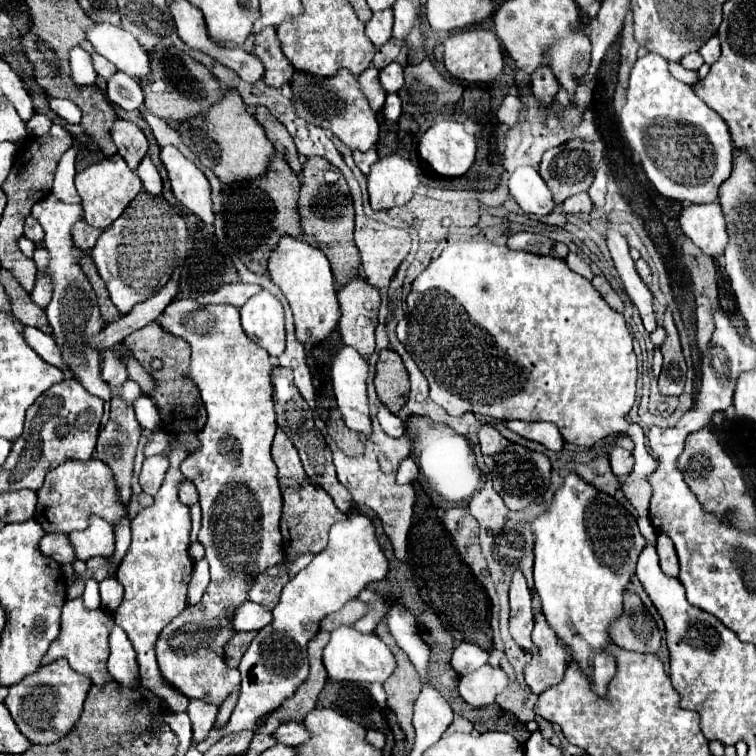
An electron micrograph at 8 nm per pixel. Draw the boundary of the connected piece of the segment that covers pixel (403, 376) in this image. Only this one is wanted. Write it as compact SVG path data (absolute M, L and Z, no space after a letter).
M382 350L380 360L376 364L376 380L374 380L378 398L384 406L388 406L394 414L402 410L410 394L408 372L404 370L402 358L394 350Z

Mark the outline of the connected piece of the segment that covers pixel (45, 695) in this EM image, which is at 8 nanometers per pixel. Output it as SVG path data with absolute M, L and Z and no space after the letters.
M60 658L26 676L20 684L12 686L4 704L8 706L16 726L20 726L20 732L32 744L52 744L64 738L64 734L68 734L72 724L76 724L76 720L80 718L82 704L90 686L92 682L86 676L74 672L70 664Z

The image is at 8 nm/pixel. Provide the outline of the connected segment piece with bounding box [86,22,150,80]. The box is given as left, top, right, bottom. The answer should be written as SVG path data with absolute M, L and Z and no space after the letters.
M102 22L88 28L86 36L96 52L110 60L120 72L138 80L150 74L150 56L130 32Z

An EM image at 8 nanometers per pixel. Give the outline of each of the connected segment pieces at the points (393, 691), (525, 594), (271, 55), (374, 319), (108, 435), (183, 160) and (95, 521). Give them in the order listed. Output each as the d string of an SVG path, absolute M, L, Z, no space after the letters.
M388 612L386 616L380 620L380 624L376 626L376 634L388 644L388 648L392 650L392 654L396 656L396 670L394 674L384 682L386 694L388 694L388 706L396 712L398 722L406 734L406 748L412 748L414 742L414 728L412 728L412 706L420 694L420 674L416 674L416 668L412 666L410 658L404 654L404 650L400 650L396 646L396 640L392 638L390 630L388 630Z
M516 570L510 586L510 634L516 640L516 644L530 654L538 652L538 648L530 638L532 628L534 628L534 614L532 614L530 588L526 586L524 574Z
M264 28L262 32L256 34L254 54L260 58L260 62L266 68L266 72L264 72L266 86L280 88L280 86L292 82L294 66L288 62L288 58L284 58L280 40L276 36L276 28Z
M356 278L346 286L338 288L338 302L342 318L338 330L342 342L368 358L374 352L374 330L378 324L380 294L366 280Z
M118 392L112 396L112 412L110 412L110 420L106 424L106 428L100 432L98 436L98 444L96 444L96 458L106 462L112 472L114 472L114 478L116 478L116 484L118 484L118 490L120 490L120 498L122 502L128 506L130 502L130 496L132 496L132 468L134 468L134 456L136 456L136 448L138 448L138 440L140 440L140 424L136 422L136 416L134 416L134 408L128 406L120 396Z
M164 146L160 152L160 160L168 170L176 200L182 202L202 222L212 224L214 210L210 198L210 182L204 172L186 156L182 156L182 152L174 146Z
M90 516L90 526L82 532L72 532L70 540L76 556L84 562L92 556L112 558L114 554L114 526L98 516Z

